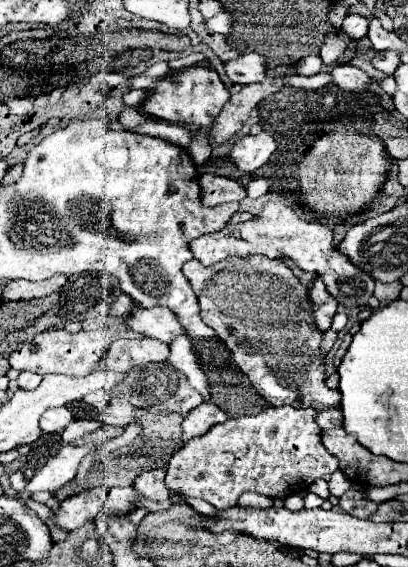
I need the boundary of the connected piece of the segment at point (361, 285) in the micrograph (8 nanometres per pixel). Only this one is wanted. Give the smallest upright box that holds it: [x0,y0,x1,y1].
[190,202,374,308]

